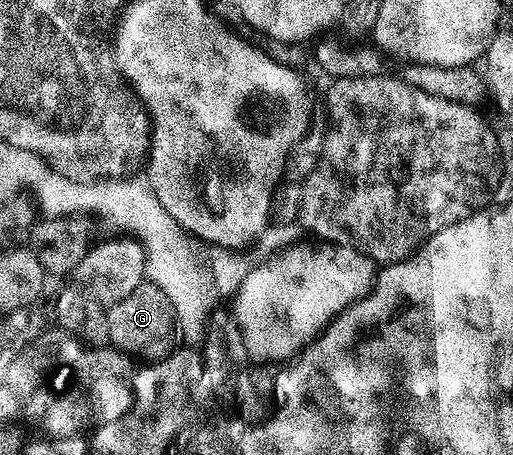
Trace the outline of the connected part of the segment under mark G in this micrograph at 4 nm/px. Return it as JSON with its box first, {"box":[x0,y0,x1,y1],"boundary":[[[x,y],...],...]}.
{"box":[106,282,178,362],"boundary":[[[145,282],[134,290],[134,294],[129,294],[122,298],[122,302],[108,304],[106,308],[108,317],[106,326],[108,327],[108,344],[111,347],[120,349],[129,357],[146,356],[150,362],[163,360],[169,352],[173,351],[174,343],[172,339],[178,336],[178,325],[176,323],[176,311],[162,294],[162,290],[157,284]]]}

